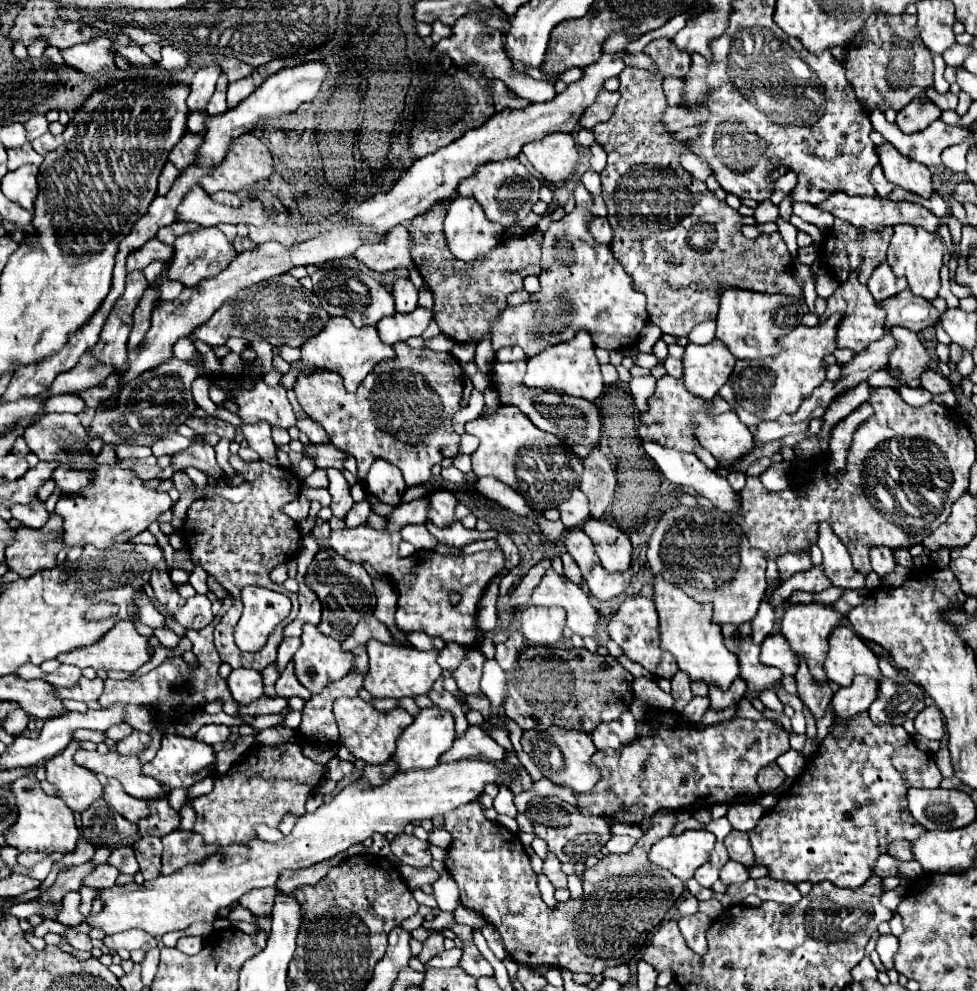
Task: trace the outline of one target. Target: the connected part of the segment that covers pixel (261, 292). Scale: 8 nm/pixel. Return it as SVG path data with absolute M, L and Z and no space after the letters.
M280 275L276 279L268 279L264 283L258 283L254 287L248 287L240 293L240 297L228 299L206 323L202 323L188 339L192 343L202 341L210 347L224 345L230 337L242 337L246 341L268 341L270 345L290 345L300 347L304 339L310 339L312 335L318 335L324 329L324 321L328 321L330 315L322 309L318 297L312 291L306 291L298 285L298 279L292 275Z

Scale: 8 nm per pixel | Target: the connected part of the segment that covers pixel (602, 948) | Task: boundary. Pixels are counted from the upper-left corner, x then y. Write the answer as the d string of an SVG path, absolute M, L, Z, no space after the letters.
M478 799L472 803L466 803L466 807L460 807L444 815L444 829L452 835L452 843L448 847L444 865L460 889L460 903L468 909L482 913L486 923L490 923L500 933L508 955L516 963L522 963L528 967L550 965L558 969L568 969L572 973L598 975L606 967L628 963L646 945L648 935L656 931L664 915L674 907L676 899L680 899L684 891L684 883L680 879L676 879L670 871L664 871L648 861L650 847L662 837L668 837L672 827L676 825L676 813L660 811L660 815L650 817L650 821L654 823L654 829L648 829L644 837L638 839L638 843L632 847L630 853L608 855L602 861L598 861L594 867L584 871L584 879L582 879L584 893L580 899L558 903L552 909L540 897L540 891L536 885L536 873L532 871L530 857L526 855L526 849L520 843L518 835L510 833L500 823L488 821L484 817L484 809Z

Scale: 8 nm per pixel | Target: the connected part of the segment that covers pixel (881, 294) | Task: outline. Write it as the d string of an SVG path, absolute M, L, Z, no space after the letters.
M880 263L874 269L872 277L868 279L868 287L876 301L884 301L884 299L894 297L896 293L904 291L908 287L908 281L904 277L896 277L888 263Z

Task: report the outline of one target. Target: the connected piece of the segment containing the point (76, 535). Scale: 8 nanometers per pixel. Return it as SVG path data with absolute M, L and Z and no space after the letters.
M102 465L88 487L78 493L62 493L54 513L62 517L64 543L68 547L94 545L106 549L146 531L150 523L168 511L168 505L168 497L158 495L154 489L146 489L130 469L120 469L120 465Z

